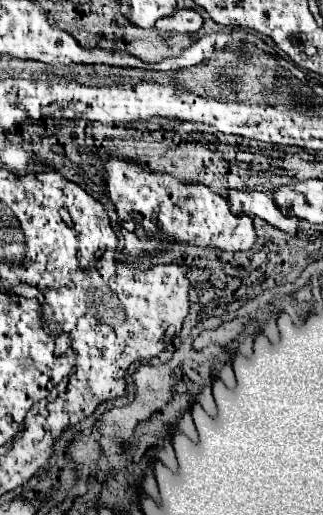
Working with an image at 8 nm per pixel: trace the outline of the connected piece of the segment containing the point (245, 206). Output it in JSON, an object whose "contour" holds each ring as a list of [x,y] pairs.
{"contour":[[[229,190],[229,206],[231,206],[231,212],[237,212],[237,206],[241,212],[249,214],[249,216],[257,216],[257,218],[263,218],[265,222],[281,228],[283,232],[289,232],[289,234],[295,234],[297,230],[297,218],[293,216],[285,216],[281,212],[281,208],[263,192],[257,192],[257,190]]]}

